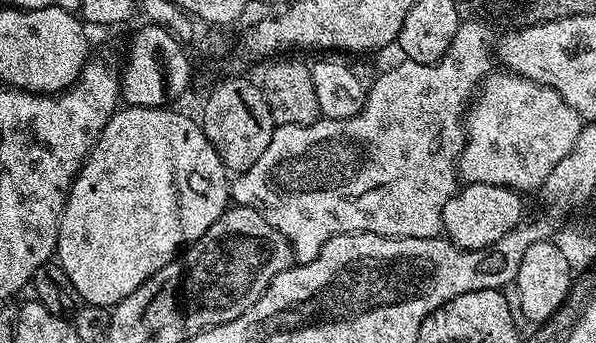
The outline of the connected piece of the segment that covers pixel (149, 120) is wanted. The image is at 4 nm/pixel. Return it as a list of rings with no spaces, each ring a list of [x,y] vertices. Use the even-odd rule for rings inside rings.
[[[136,105],[116,109],[109,123],[101,131],[99,138],[95,140],[95,144],[91,146],[91,152],[88,153],[86,161],[79,168],[75,182],[67,193],[67,202],[63,205],[63,214],[59,224],[57,263],[65,271],[65,275],[69,275],[73,287],[77,287],[80,302],[114,307],[121,299],[133,295],[137,287],[144,285],[153,274],[174,261],[184,247],[189,247],[194,241],[201,239],[201,235],[205,235],[205,231],[209,231],[209,227],[213,227],[213,223],[217,223],[219,216],[229,207],[229,170],[223,166],[213,143],[209,143],[209,139],[203,133],[202,124],[196,118],[194,121],[193,118],[186,117],[183,113],[174,113],[171,109],[174,108],[150,109]]]

